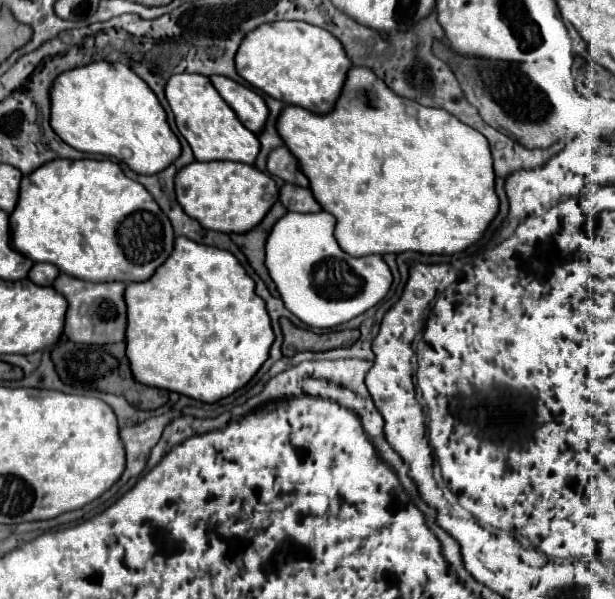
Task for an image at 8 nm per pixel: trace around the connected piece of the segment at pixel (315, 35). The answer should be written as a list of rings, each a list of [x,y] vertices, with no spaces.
[[[270,22],[244,36],[234,56],[236,72],[254,88],[284,102],[302,106],[316,114],[326,114],[338,98],[344,74],[352,62],[346,58],[342,44],[324,28],[308,22]]]

